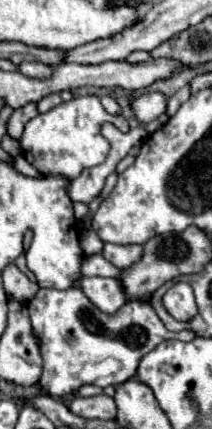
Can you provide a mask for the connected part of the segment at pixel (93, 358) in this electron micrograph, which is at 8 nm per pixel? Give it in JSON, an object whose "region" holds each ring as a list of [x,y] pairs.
{"region":[[[80,288],[40,290],[36,298],[28,302],[28,312],[42,356],[40,386],[50,396],[78,392],[80,386],[76,386],[76,378],[82,384],[98,384],[102,388],[110,384],[120,386],[134,378],[140,358],[162,340],[178,338],[190,342],[196,336],[192,330],[182,330],[180,334],[166,332],[152,304],[144,298],[128,300],[118,312],[104,314]]]}

